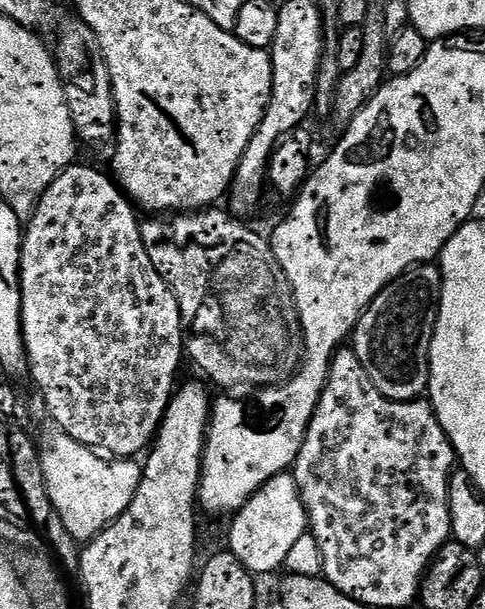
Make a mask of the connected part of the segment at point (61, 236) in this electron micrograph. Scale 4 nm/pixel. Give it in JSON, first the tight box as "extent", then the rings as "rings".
{"extent":[19,162,185,458],"rings":[[[82,162],[72,164],[64,172],[59,173],[53,186],[49,186],[49,190],[45,190],[38,206],[35,207],[34,214],[26,221],[19,254],[23,347],[27,354],[29,376],[35,379],[36,386],[43,391],[43,404],[47,407],[48,414],[55,419],[55,424],[59,427],[56,429],[62,435],[73,438],[86,448],[102,450],[104,453],[111,452],[107,454],[115,458],[135,458],[150,449],[177,387],[175,375],[179,372],[179,363],[185,360],[185,329],[179,303],[171,293],[171,286],[163,281],[145,250],[145,242],[139,229],[141,220],[140,217],[135,217],[136,209],[132,201],[108,173],[107,176]]]}

